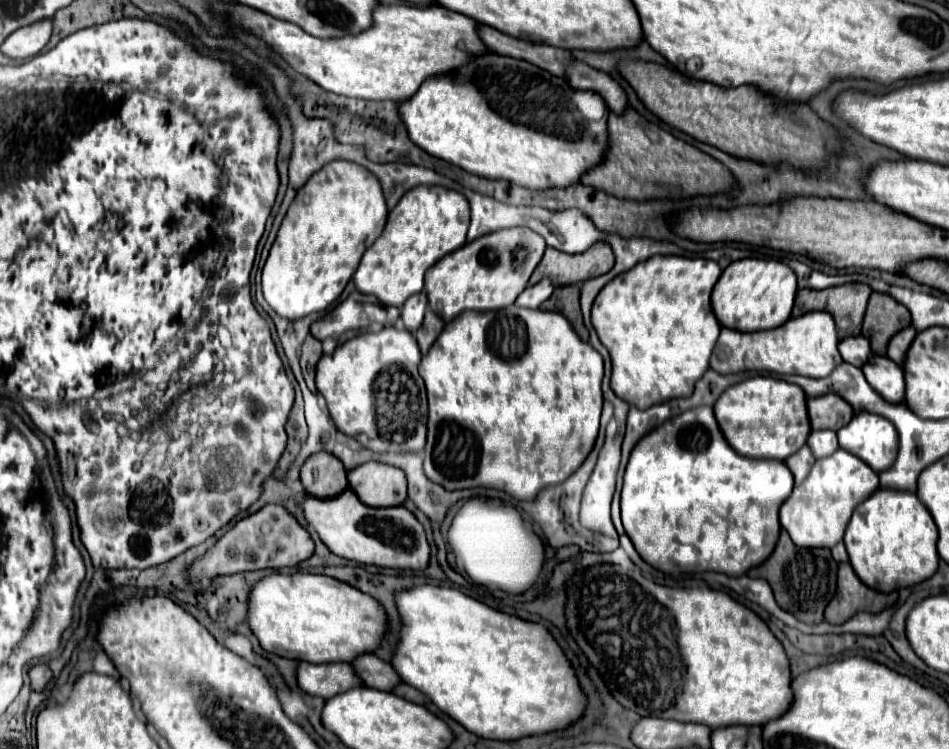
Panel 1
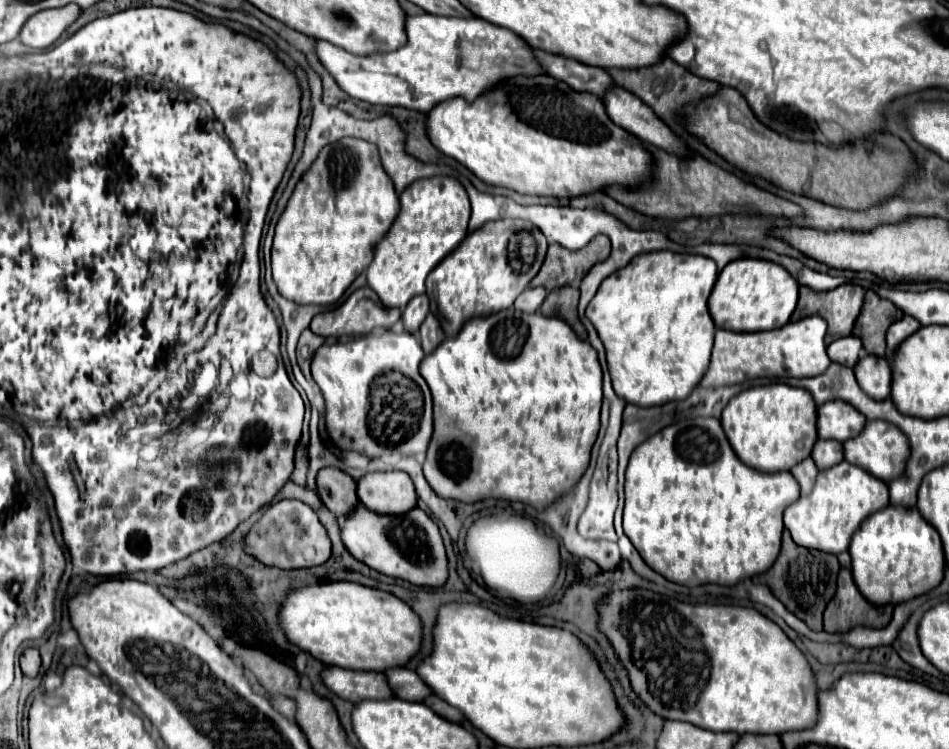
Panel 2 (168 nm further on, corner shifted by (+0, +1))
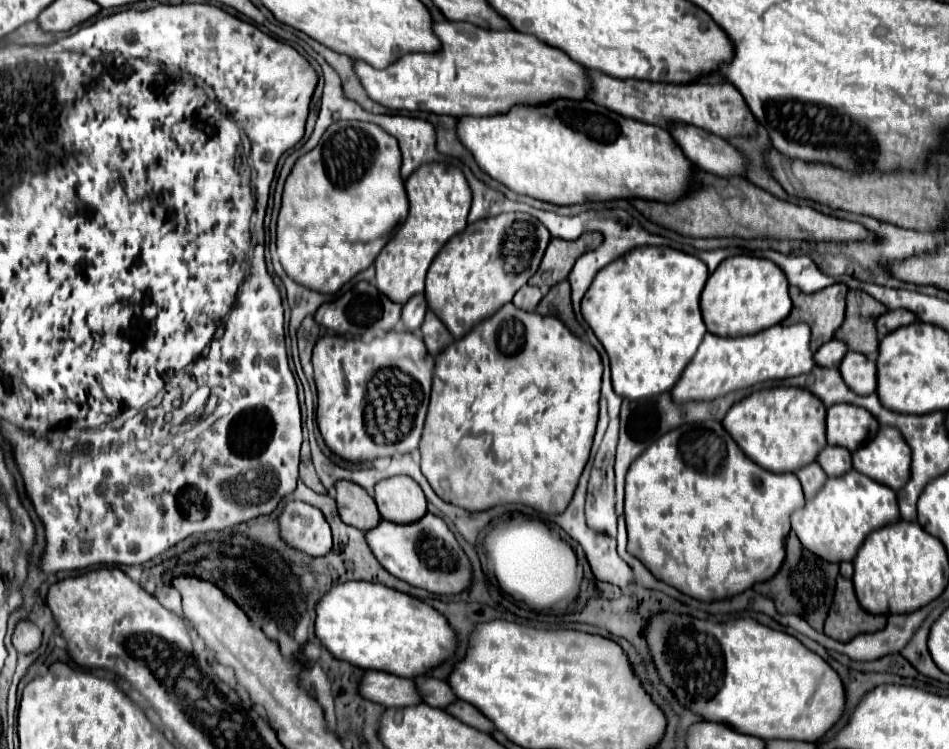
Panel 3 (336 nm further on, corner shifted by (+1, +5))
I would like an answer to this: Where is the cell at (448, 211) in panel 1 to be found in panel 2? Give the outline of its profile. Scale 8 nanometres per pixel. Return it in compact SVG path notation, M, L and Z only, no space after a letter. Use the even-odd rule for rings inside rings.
M428 177L408 185L402 195L402 211L388 235L378 243L374 261L368 267L368 287L372 287L386 307L404 309L406 303L424 293L428 273L466 237L470 201L466 189L454 177Z

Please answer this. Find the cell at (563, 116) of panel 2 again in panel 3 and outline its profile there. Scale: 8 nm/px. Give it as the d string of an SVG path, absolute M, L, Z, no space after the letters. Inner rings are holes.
M553 99L539 105L513 105L507 113L487 117L459 117L457 137L475 155L481 171L491 175L519 195L555 205L575 205L585 201L609 201L645 197L649 201L675 201L689 185L691 163L677 149L675 141L659 125L627 119L593 101Z

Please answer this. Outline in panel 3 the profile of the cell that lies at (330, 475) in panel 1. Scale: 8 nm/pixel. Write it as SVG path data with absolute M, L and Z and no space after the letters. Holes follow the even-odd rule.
M345 479L337 481L335 501L337 501L337 511L339 511L341 521L361 531L373 529L373 525L377 525L377 521L381 519L373 497L357 483L351 483Z

